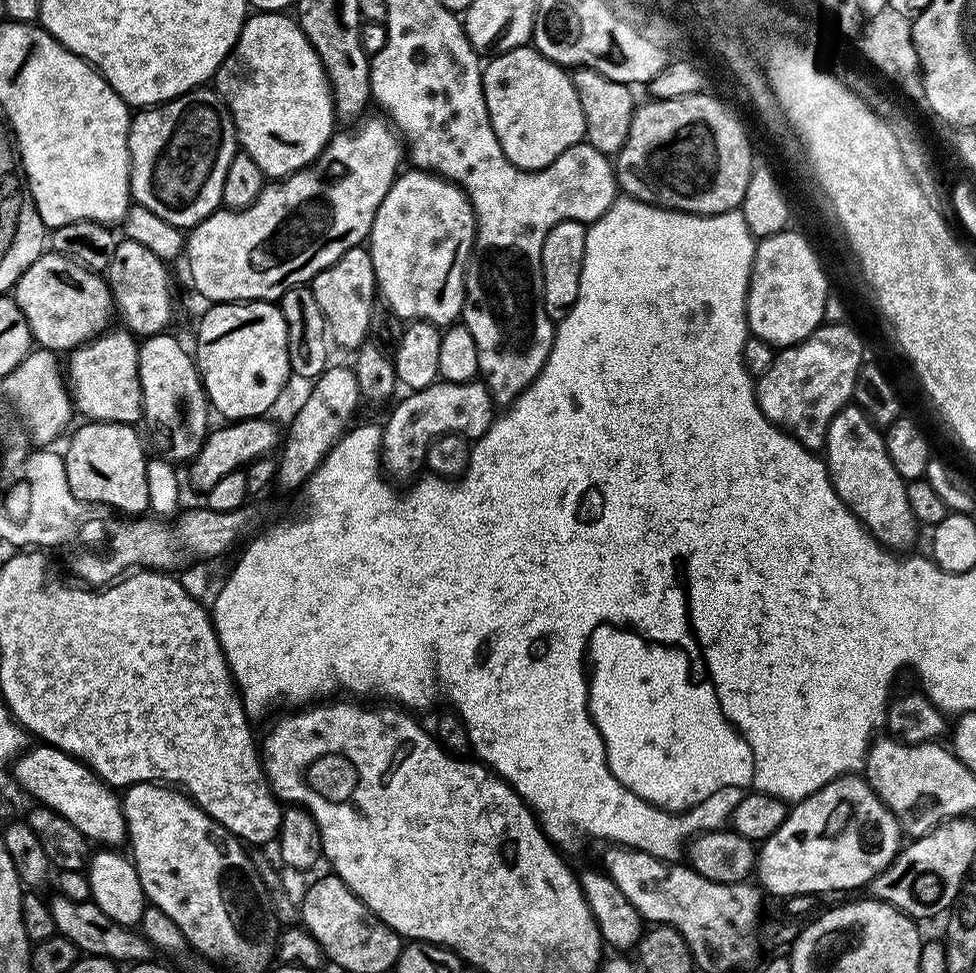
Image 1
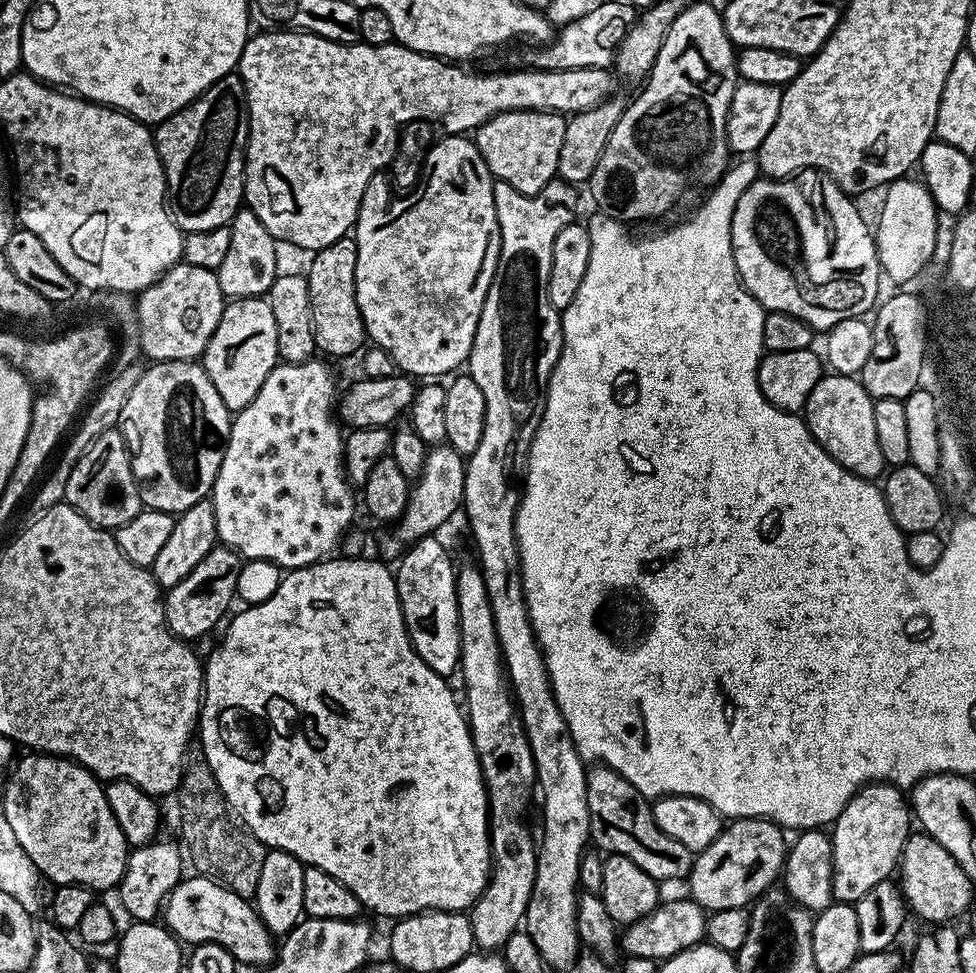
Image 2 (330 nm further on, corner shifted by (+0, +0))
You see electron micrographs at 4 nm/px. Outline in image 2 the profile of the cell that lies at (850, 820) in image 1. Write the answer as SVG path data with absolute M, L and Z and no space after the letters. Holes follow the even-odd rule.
M745 816L731 821L729 826L721 827L718 838L706 846L692 861L692 870L686 877L686 885L690 891L691 899L695 900L701 908L718 911L731 908L748 908L753 902L760 899L769 888L777 883L778 877L784 870L784 857L786 855L786 840L784 844L785 829L772 820L761 820L759 816Z

